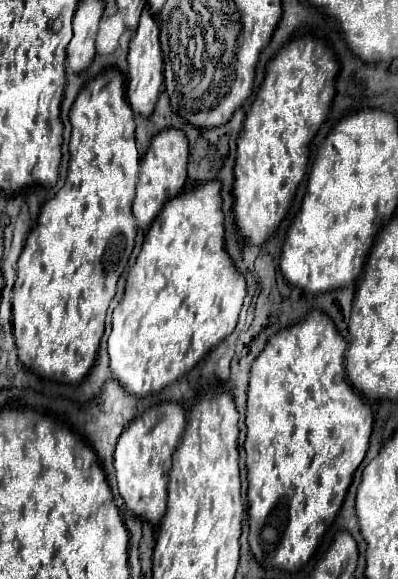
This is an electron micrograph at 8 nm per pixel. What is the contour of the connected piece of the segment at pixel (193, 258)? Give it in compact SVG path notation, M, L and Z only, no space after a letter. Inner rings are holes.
M211 180L193 184L191 190L183 190L171 198L145 234L141 254L127 274L123 300L113 310L109 358L115 378L133 396L149 396L179 380L237 326L237 316L247 296L247 284L231 258L227 258L221 188L223 184L219 180Z

